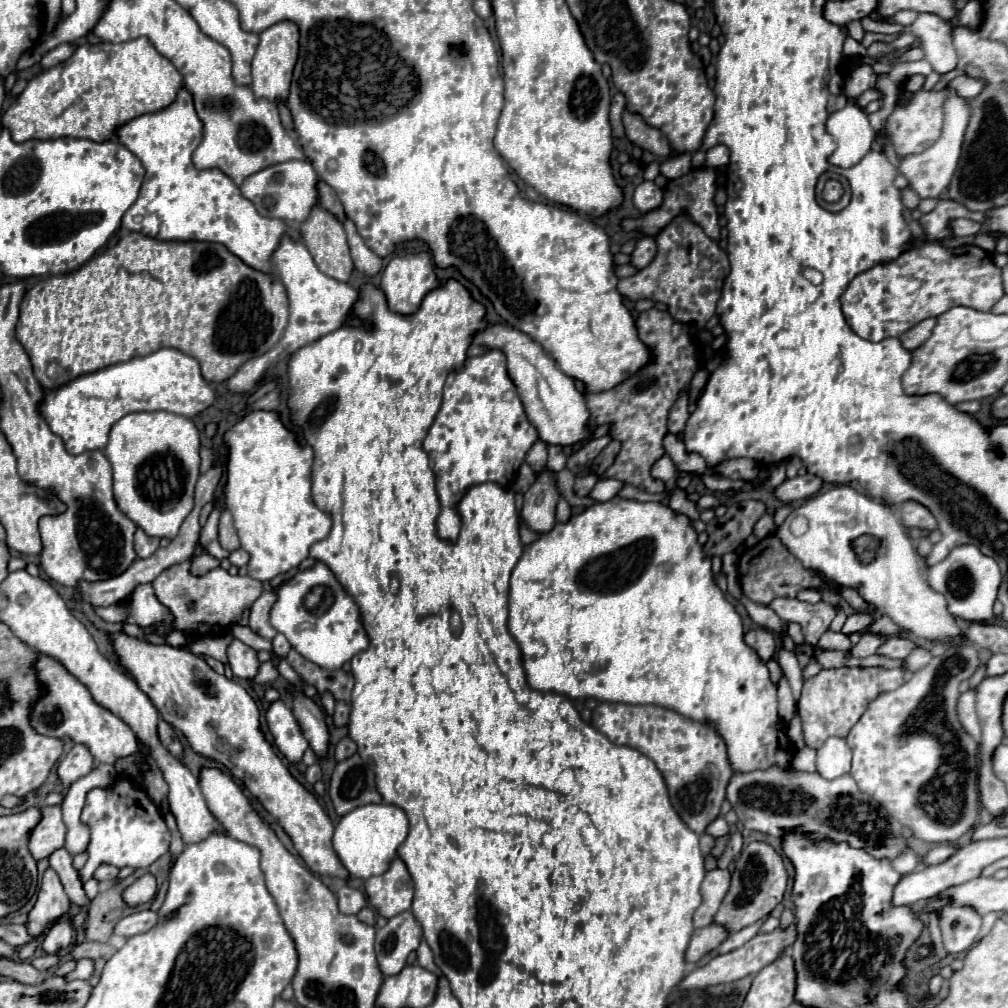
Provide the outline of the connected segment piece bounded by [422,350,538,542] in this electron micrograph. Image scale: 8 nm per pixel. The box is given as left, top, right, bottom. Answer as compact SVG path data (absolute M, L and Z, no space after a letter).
M488 350L482 356L468 358L462 368L452 370L444 384L444 400L442 400L440 412L436 414L434 424L430 426L430 430L422 442L424 452L428 454L432 470L436 474L436 492L438 492L440 508L442 508L436 518L438 536L446 542L456 542L460 526L462 526L458 502L464 498L466 490L472 486L484 484L484 482L494 482L502 488L506 488L506 484L508 484L508 488L512 488L518 478L518 470L520 470L522 462L526 460L526 452L536 442L538 442L538 432L524 414L516 386L512 384L510 376L506 372L506 360L500 350Z

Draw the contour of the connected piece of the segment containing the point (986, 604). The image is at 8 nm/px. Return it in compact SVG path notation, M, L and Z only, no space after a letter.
M972 544L954 548L942 562L928 568L928 584L936 592L944 594L948 602L948 612L968 622L986 622L994 616L992 606L996 600L1000 580L1002 576L1000 576L998 564L990 556L980 554L980 550Z

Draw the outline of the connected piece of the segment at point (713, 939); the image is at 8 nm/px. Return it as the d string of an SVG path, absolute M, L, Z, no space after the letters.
M710 924L710 926L694 930L688 950L686 950L686 962L696 964L702 956L706 956L710 950L718 948L724 940L726 940L726 932L718 924Z

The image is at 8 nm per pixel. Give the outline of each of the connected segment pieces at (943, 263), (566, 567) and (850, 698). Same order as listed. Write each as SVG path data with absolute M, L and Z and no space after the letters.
M940 200L938 206L930 212L924 214L920 218L920 224L926 232L928 242L914 242L914 248L900 254L894 262L886 262L886 264L878 264L874 268L870 268L868 272L858 274L846 288L846 292L842 294L842 312L846 316L846 322L850 324L850 328L864 340L870 342L880 342L886 336L900 336L902 332L906 332L908 328L912 328L914 324L918 324L924 318L930 316L940 316L942 312L950 310L952 306L970 306L976 310L990 310L1000 296L1004 296L1002 290L1002 276L1000 276L1000 268L994 266L990 254L978 246L962 246L962 248L954 248L954 250L946 250L941 245L943 239L952 237L952 231L949 224L952 218L968 218L972 221L985 224L987 221L985 212L968 212L966 207L952 202L952 200Z
M614 496L608 502L596 502L584 512L570 516L568 522L558 522L550 532L538 536L536 542L524 546L524 552L518 564L512 570L510 578L510 614L508 614L508 632L514 636L522 650L522 664L526 680L534 690L558 692L568 698L596 698L600 702L626 702L626 704L656 704L668 710L674 710L690 720L704 722L716 728L724 738L728 748L730 766L736 772L766 770L770 766L790 768L794 758L794 748L790 748L790 738L784 732L782 720L778 716L778 698L776 684L770 680L766 662L744 642L744 626L740 614L724 598L724 592L718 588L710 558L704 554L702 544L698 542L698 532L692 526L686 514L674 512L670 506L660 502L638 502Z
M832 668L820 670L814 678L804 682L802 696L798 700L798 714L802 718L802 734L806 746L818 750L826 738L840 736L846 738L850 728L860 720L870 700L882 692L896 690L904 684L902 670L884 670L884 668Z

